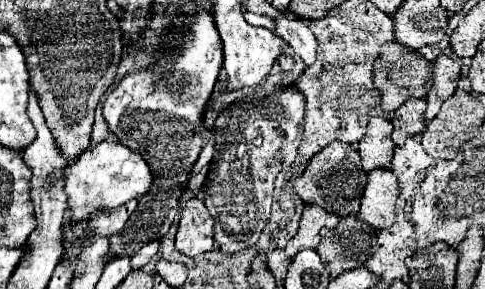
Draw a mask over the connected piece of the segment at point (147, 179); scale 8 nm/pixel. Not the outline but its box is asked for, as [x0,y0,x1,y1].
[46,141,152,225]

